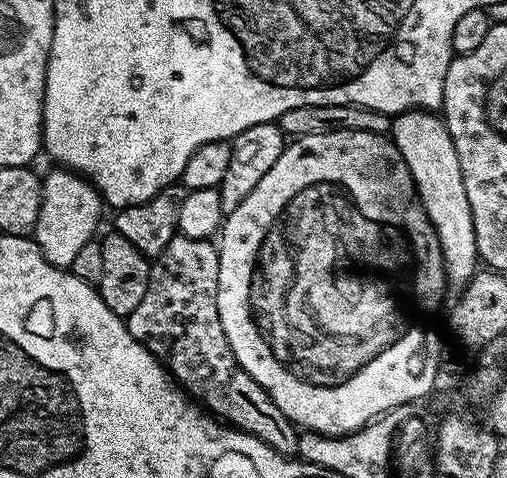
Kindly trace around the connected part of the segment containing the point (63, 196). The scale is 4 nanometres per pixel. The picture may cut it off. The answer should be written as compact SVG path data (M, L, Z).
M53 167L49 174L44 174L41 182L41 210L37 225L33 228L32 236L37 246L43 251L47 263L60 269L69 269L75 263L75 255L87 247L87 243L98 236L97 224L101 221L103 202L100 193L93 182L82 177L80 173L72 172L64 167Z

